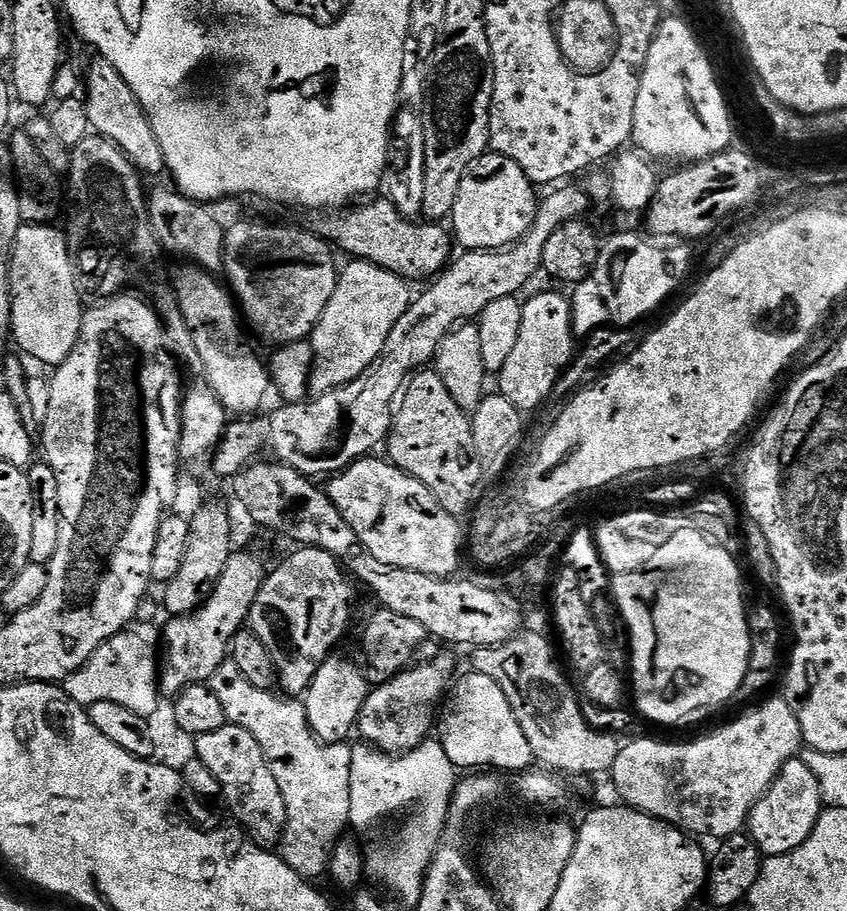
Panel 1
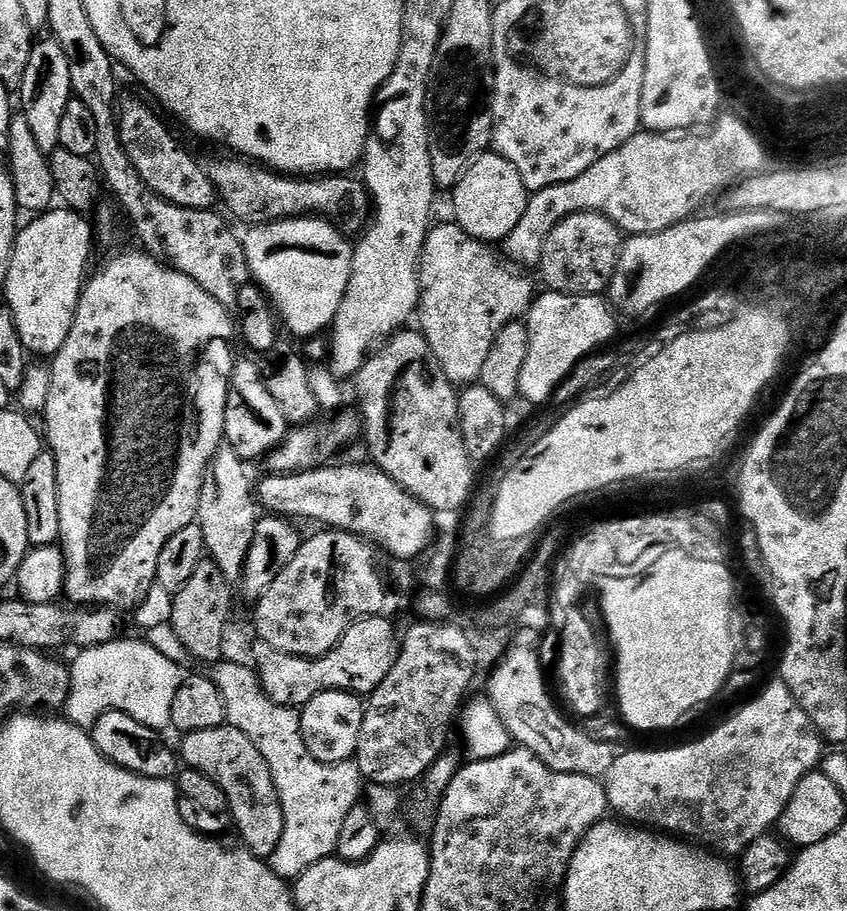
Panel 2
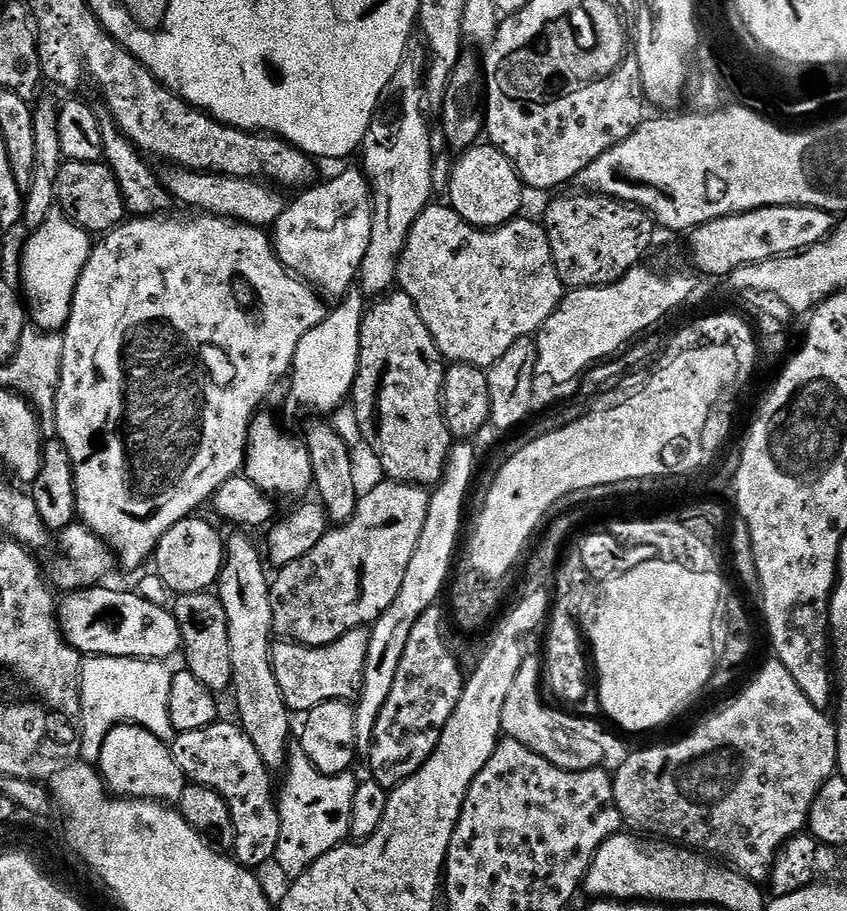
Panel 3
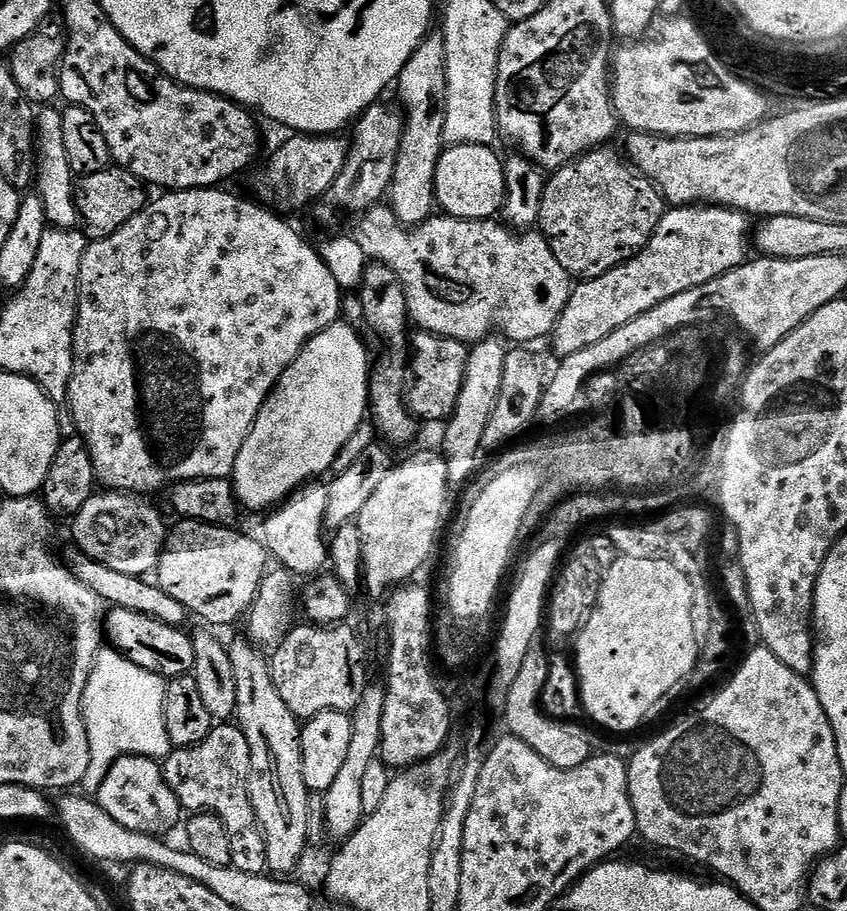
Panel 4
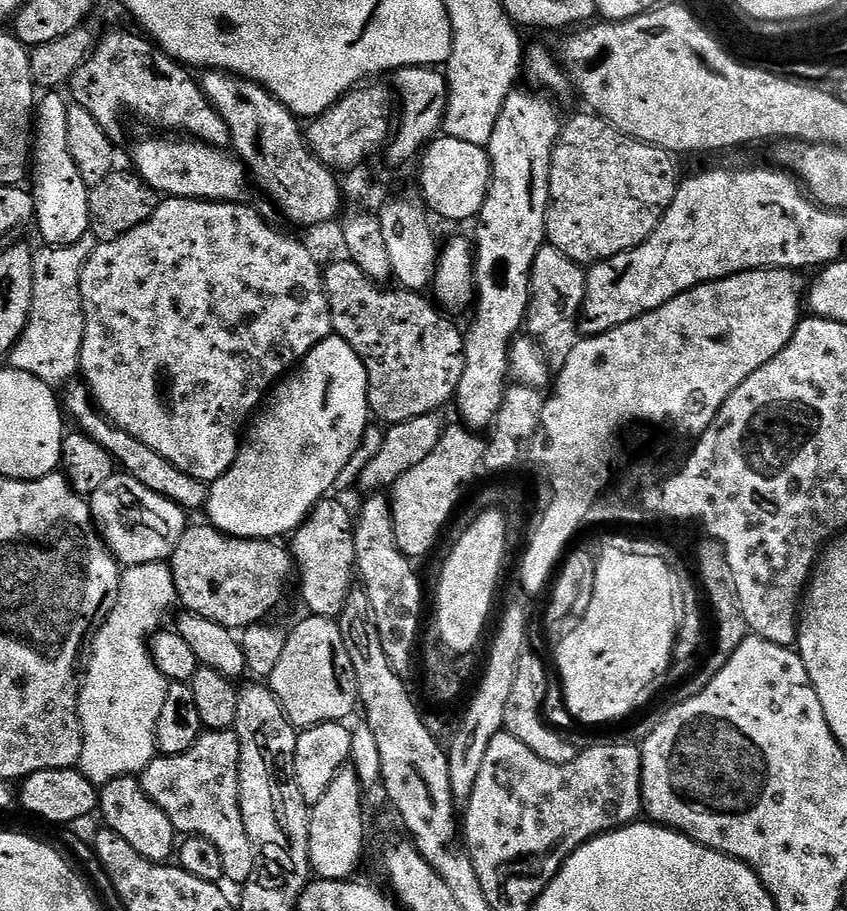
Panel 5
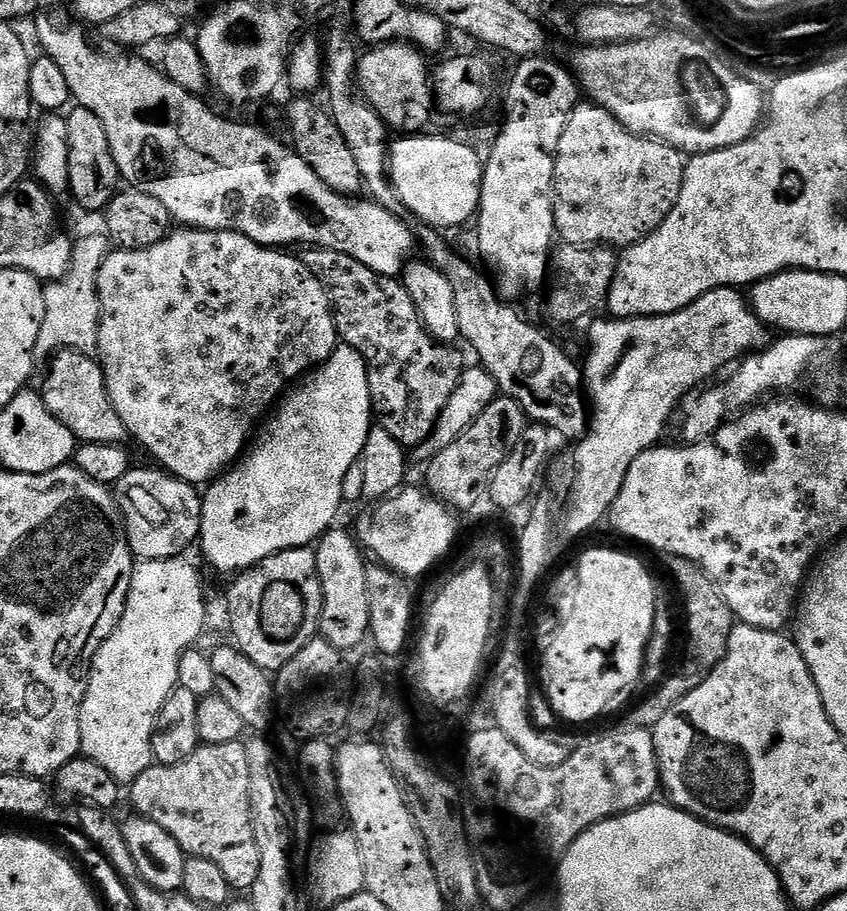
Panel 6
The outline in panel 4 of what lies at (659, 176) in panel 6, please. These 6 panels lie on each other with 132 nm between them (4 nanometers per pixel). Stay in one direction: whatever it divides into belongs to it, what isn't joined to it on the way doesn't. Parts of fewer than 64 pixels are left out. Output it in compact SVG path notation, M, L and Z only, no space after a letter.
M601 146L584 153L577 160L571 160L566 166L555 169L547 177L538 228L548 241L550 250L554 250L554 258L562 262L562 270L583 282L598 278L614 270L619 264L625 264L630 257L637 256L656 233L665 211L665 198L655 184L625 163L621 153L619 156L612 146Z

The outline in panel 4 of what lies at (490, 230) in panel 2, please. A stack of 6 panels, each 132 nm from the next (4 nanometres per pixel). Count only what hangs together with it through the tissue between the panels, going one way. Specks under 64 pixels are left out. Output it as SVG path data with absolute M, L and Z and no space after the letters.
M474 144L445 147L438 158L436 203L447 215L459 220L490 220L503 209L508 191L504 181L505 161L500 160L495 150L492 146Z

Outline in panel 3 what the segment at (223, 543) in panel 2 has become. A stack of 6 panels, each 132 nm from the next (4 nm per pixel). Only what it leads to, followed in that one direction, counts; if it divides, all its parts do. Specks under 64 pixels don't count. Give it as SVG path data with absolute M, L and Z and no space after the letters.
M236 534L240 536L227 537L224 540L224 565L220 571L220 578L218 581L218 595L222 602L222 610L226 610L226 630L230 634L230 666L232 667L232 686L230 689L231 695L236 697L236 714L238 717L238 723L243 728L244 733L250 738L250 742L254 742L254 746L258 750L258 754L262 754L262 762L270 770L280 770L285 767L288 759L288 753L290 751L290 745L288 745L288 735L292 732L292 720L286 702L282 698L282 690L278 690L278 680L274 678L274 670L272 669L272 646L274 643L274 633L272 631L272 611L270 610L270 590L272 585L270 583L270 572L266 567L265 557L247 540L247 535Z

